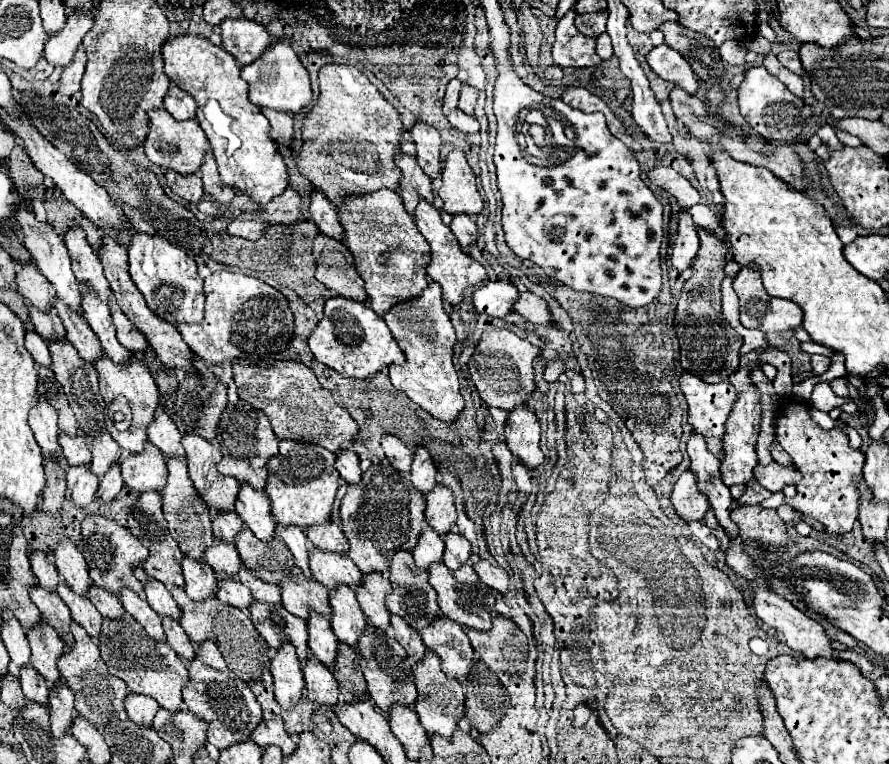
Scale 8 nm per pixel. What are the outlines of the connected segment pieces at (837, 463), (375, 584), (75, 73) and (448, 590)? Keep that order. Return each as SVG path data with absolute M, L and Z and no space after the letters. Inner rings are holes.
M780 403L776 409L774 437L784 451L792 455L796 469L802 473L800 483L796 483L796 499L790 499L790 505L800 513L818 519L828 535L852 531L852 523L858 519L858 483L862 481L864 453L850 447L844 426L844 422L837 420L834 429L822 431L802 403L788 403L784 407ZM806 451L812 451L808 453L812 457L798 457Z
M366 573L364 583L360 583L360 587L356 587L354 591L356 591L356 599L358 599L362 611L368 615L370 623L374 627L386 629L390 625L390 615L388 615L384 599L392 591L388 575Z
M78 47L72 63L62 69L62 79L60 79L60 93L62 95L74 95L76 91L80 91L84 65L86 65L86 53L82 47Z
M440 561L440 563L432 563L432 567L428 567L428 573L430 573L428 581L438 593L438 605L448 619L456 621L462 627L474 627L478 631L488 631L492 627L492 617L494 617L492 613L494 613L494 601L496 601L494 591L484 583L480 583L476 571L468 563L452 571ZM488 609L492 609L492 613L488 613Z

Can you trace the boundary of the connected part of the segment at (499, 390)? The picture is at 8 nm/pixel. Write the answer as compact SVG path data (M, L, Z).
M492 327L484 331L474 355L468 361L468 371L480 393L480 399L490 407L500 407L506 411L512 411L512 407L526 403L534 391L532 361L538 353L538 347L520 339L506 327Z

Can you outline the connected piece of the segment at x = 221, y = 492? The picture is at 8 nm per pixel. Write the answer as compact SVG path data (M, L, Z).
M184 435L182 447L188 459L188 471L194 487L200 491L200 497L214 511L232 511L238 493L238 481L220 475L216 463L220 461L220 451L200 439L200 435Z

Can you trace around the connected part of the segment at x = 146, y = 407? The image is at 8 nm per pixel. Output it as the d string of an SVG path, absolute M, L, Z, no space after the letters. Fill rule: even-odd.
M134 353L132 359L128 363L112 363L112 359L108 359L108 355L102 355L96 363L94 363L96 371L98 371L98 381L100 381L100 395L106 403L104 407L104 415L106 415L106 427L112 435L112 439L122 447L122 451L126 453L140 453L144 449L146 443L146 429L154 419L156 407L158 407L158 387L150 375L150 371L146 369L146 365L142 363L140 355ZM118 405L126 405L130 407L132 413L132 421L130 427L124 431L116 429L116 419L118 419Z

